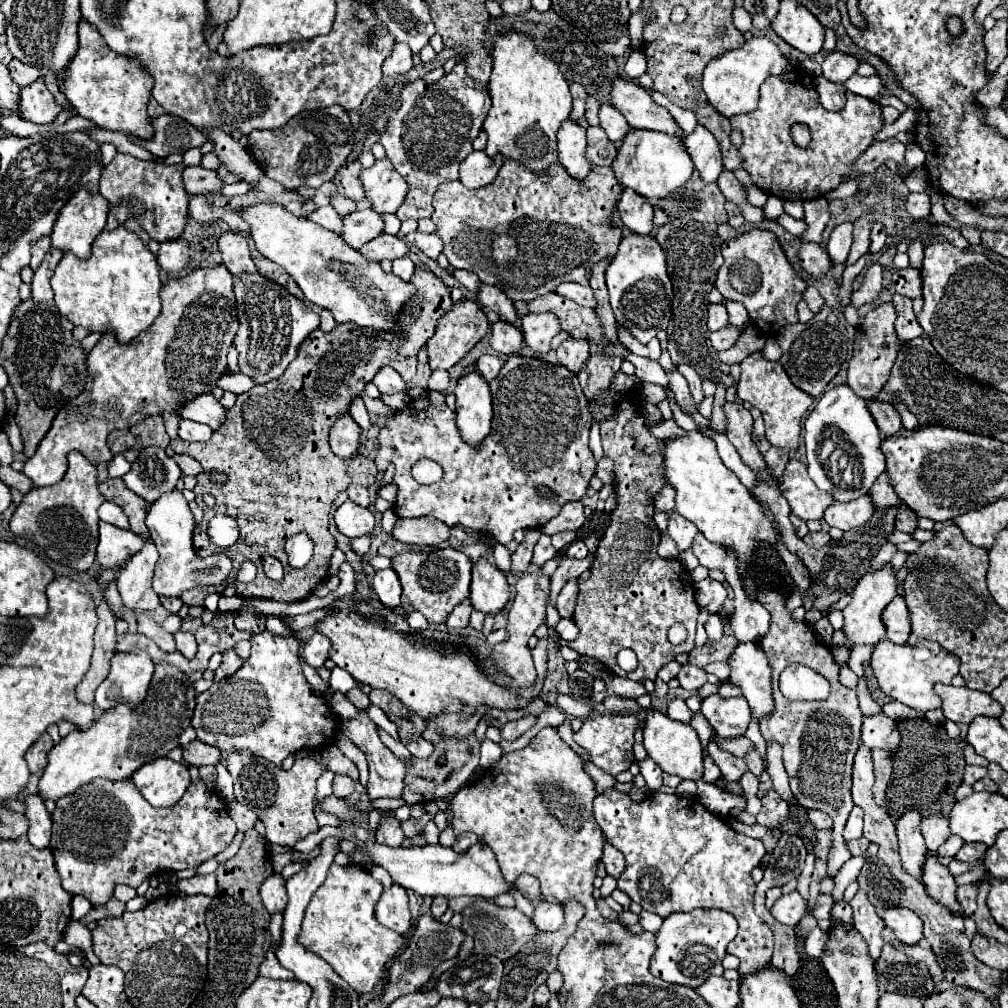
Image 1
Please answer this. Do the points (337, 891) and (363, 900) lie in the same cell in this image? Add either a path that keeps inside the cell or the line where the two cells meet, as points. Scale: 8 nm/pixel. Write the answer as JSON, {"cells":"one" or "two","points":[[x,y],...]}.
{"cells":"one","points":[[348,900]]}

